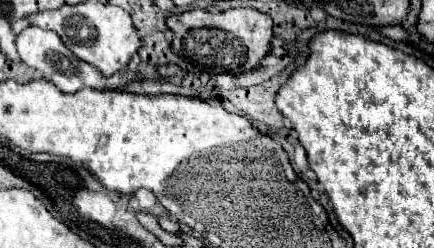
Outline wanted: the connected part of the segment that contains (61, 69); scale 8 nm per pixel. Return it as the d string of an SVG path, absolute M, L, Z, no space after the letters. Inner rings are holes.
M26 28L24 32L20 32L18 38L16 38L16 46L18 46L18 54L20 54L22 62L28 64L34 70L40 70L46 76L46 80L54 82L54 86L58 90L62 90L62 92L78 92L78 90L86 88L86 86L96 88L96 90L110 90L110 88L116 90L116 88L120 88L124 84L142 80L140 72L132 72L128 68L124 68L124 70L120 70L120 72L116 72L116 74L112 74L108 78L102 76L98 72L98 68L94 68L94 66L86 64L84 60L80 60L78 56L74 56L62 44L62 40L60 40L60 36L56 32L46 32L42 28ZM122 74L128 74L128 78L122 78Z

